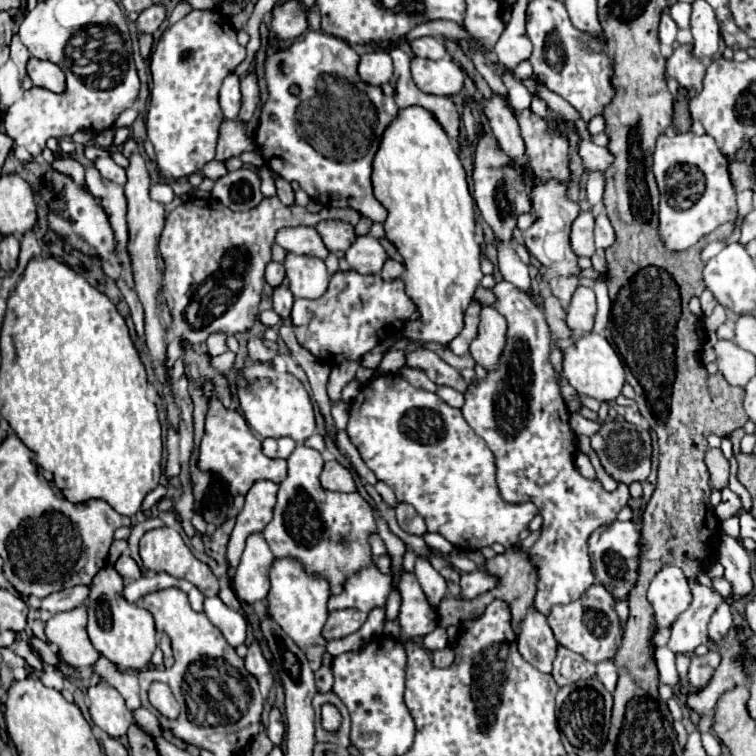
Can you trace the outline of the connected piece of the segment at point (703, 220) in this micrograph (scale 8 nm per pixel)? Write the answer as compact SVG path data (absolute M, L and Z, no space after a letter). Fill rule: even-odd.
M668 128L656 140L654 150L654 176L660 190L660 208L658 208L658 234L666 250L682 252L692 248L702 236L714 232L724 222L736 220L736 192L728 176L728 160L718 150L716 142L708 134L694 134L688 132L674 132Z

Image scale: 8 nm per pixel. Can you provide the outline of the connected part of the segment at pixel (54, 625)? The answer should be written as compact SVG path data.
M84 606L54 614L46 624L46 638L58 646L60 658L70 666L90 668L100 658L86 634Z

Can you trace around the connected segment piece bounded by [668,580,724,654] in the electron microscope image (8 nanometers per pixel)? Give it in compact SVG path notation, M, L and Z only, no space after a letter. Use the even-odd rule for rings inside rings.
M692 580L692 594L694 600L690 608L676 620L672 626L672 634L668 640L668 648L672 652L692 654L692 650L700 644L708 644L706 624L714 610L724 602L716 588L706 588L698 580Z

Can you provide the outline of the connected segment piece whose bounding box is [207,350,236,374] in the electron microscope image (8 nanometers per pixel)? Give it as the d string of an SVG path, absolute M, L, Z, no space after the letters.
M228 350L225 353L218 356L212 356L209 353L207 354L210 358L210 361L213 367L219 370L220 372L224 374L228 374L233 368L235 358L236 358L236 355L234 352Z

